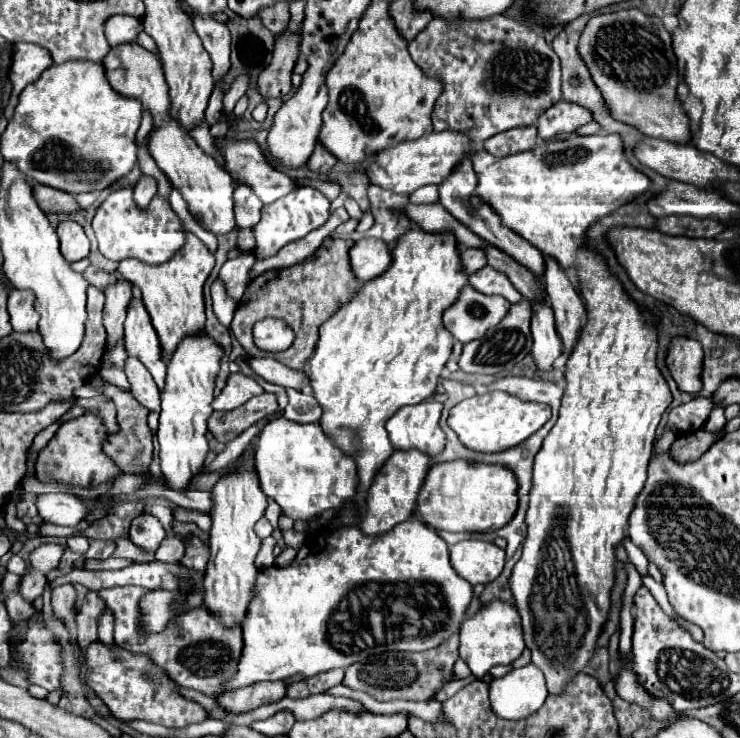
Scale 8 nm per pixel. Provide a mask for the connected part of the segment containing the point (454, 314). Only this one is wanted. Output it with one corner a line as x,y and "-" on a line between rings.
466,284
458,300
444,312
444,326
462,344
482,338
488,328
500,324
510,302
500,296
484,296

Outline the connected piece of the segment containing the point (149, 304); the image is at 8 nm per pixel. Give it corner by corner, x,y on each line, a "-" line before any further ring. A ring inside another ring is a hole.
190,232
186,234
186,244
172,262
164,262
164,266
144,266
144,262
136,262
136,258
126,258
118,264
118,272
142,292
142,302
152,318
152,324
158,332
162,344
162,358
168,360
174,352
176,344
192,334
204,330
204,296
202,286
214,268
214,254

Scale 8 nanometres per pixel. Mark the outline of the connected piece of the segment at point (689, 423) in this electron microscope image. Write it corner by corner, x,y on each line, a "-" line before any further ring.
696,396
696,398
680,404
678,408
672,408
670,410
668,428
676,428
678,432
700,430
706,424
708,414
712,412
712,408
714,408
712,398

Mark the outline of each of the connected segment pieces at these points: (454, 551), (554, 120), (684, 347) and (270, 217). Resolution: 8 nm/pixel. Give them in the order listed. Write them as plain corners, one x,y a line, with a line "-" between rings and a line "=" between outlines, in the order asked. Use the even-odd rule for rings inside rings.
462,540
450,548
450,562
470,584
488,584
504,568
504,550
492,542
=
560,100
556,106
550,106
538,118
538,136
542,140
554,140
558,134
576,132
580,126
592,122
592,112
580,104
=
678,338
668,348
666,366
676,380
678,388
686,394
700,392
700,370
702,370
702,346
690,338
=
300,186
300,188
292,190
288,196
280,198
280,200
276,200
272,204
266,204
262,220
254,228
254,234
256,234
254,256
256,258
274,256
288,242
304,238
314,228
320,228
328,220
328,216
330,216
328,208
330,208
330,202
326,200
326,196
322,196
318,190
308,188
308,186

